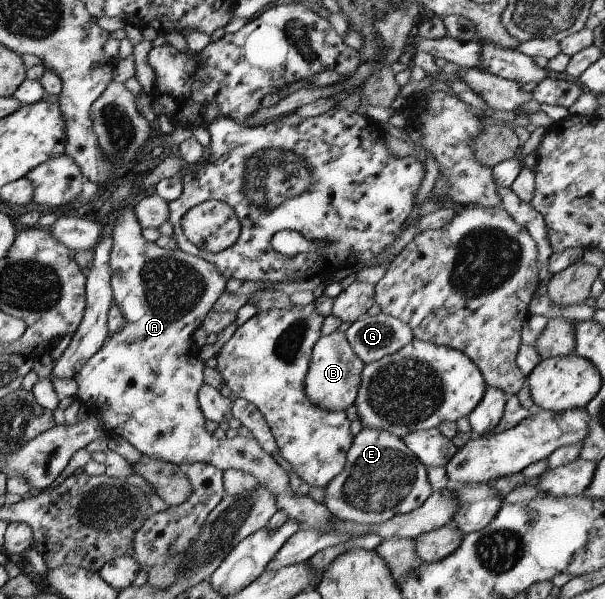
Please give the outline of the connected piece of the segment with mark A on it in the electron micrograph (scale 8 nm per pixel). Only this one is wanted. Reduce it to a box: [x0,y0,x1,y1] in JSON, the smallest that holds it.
[72,207,333,531]

